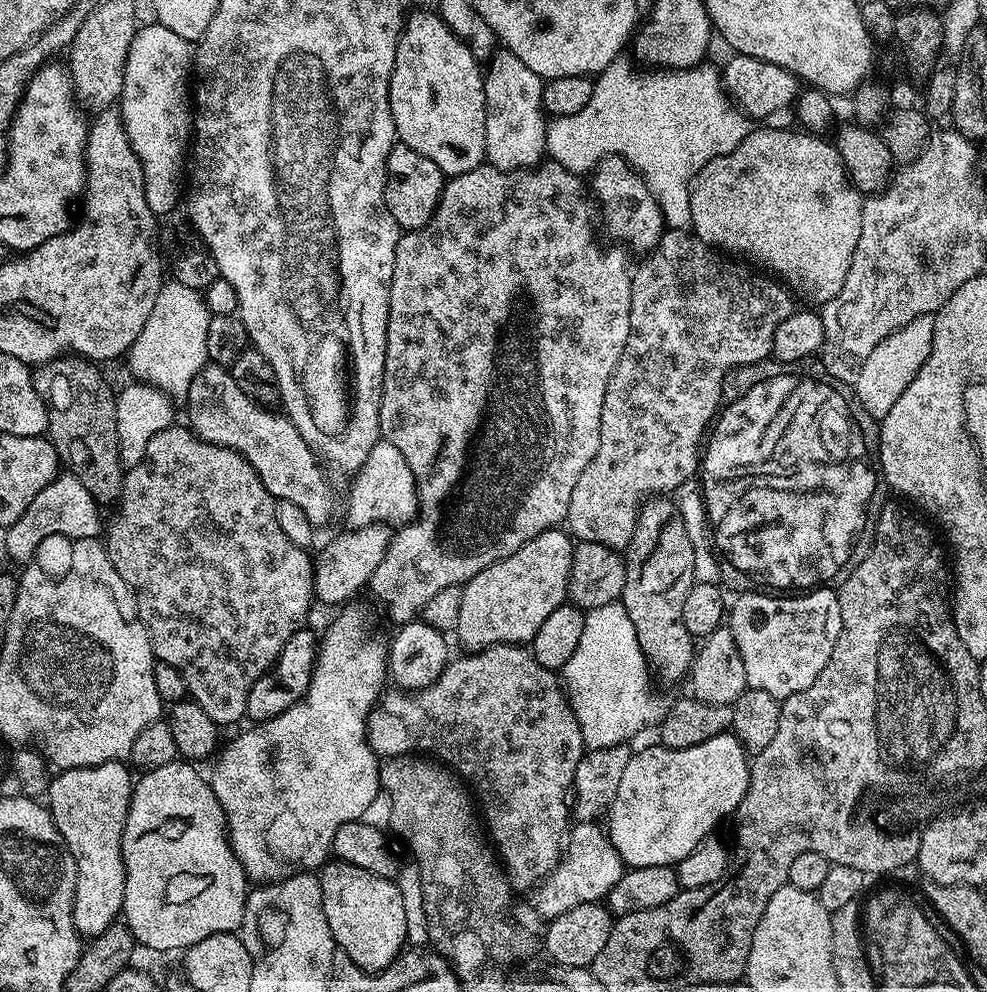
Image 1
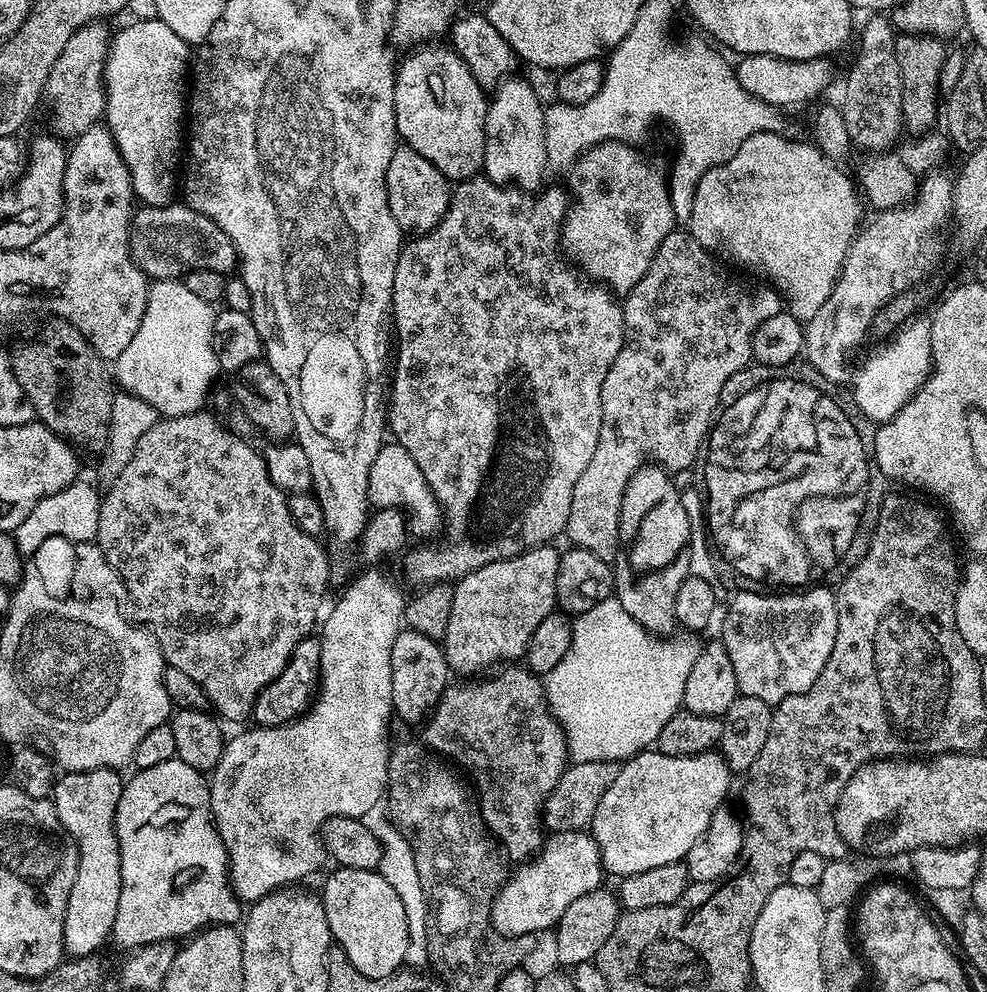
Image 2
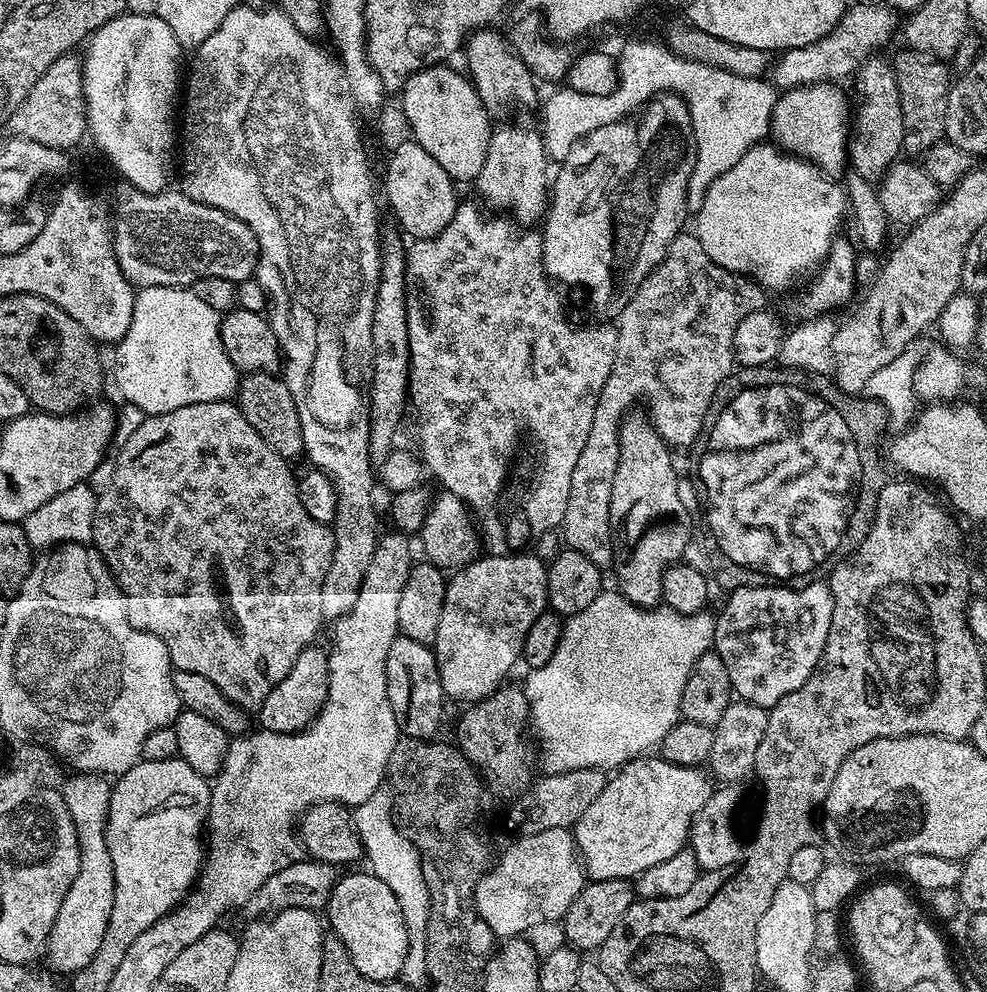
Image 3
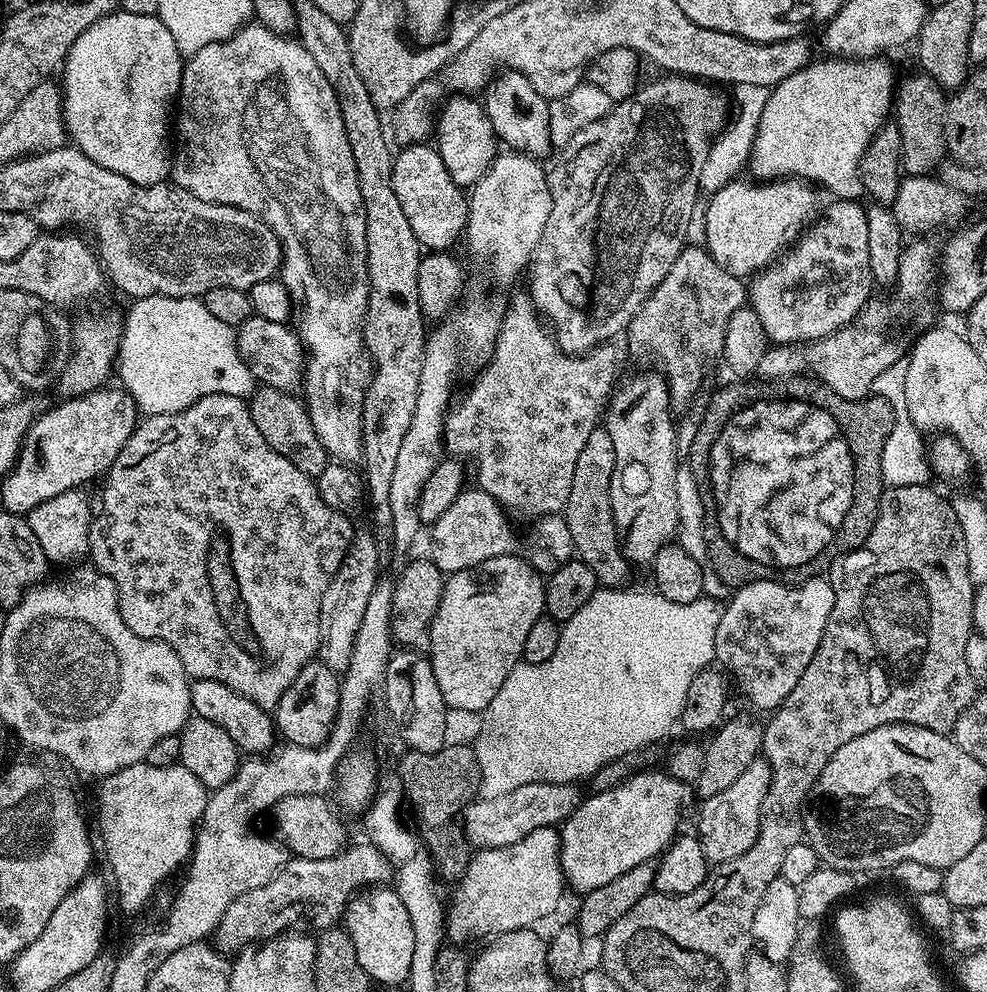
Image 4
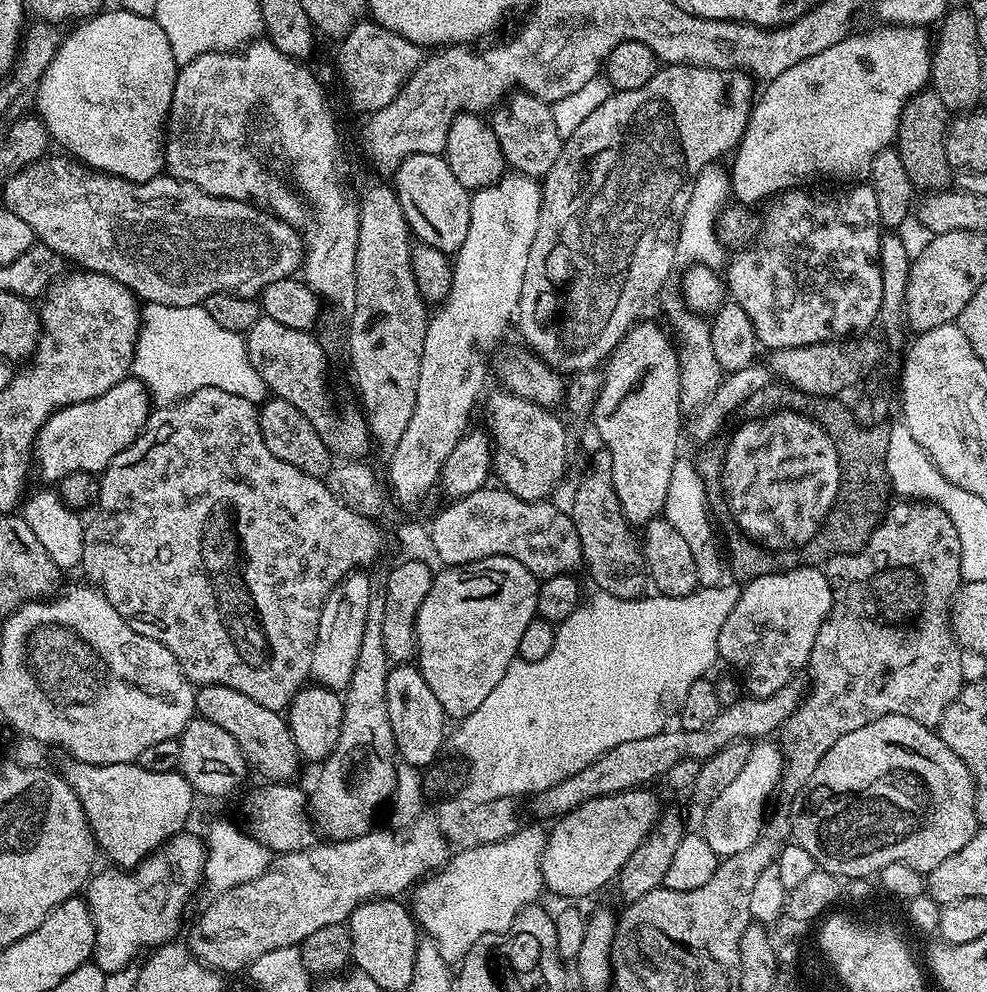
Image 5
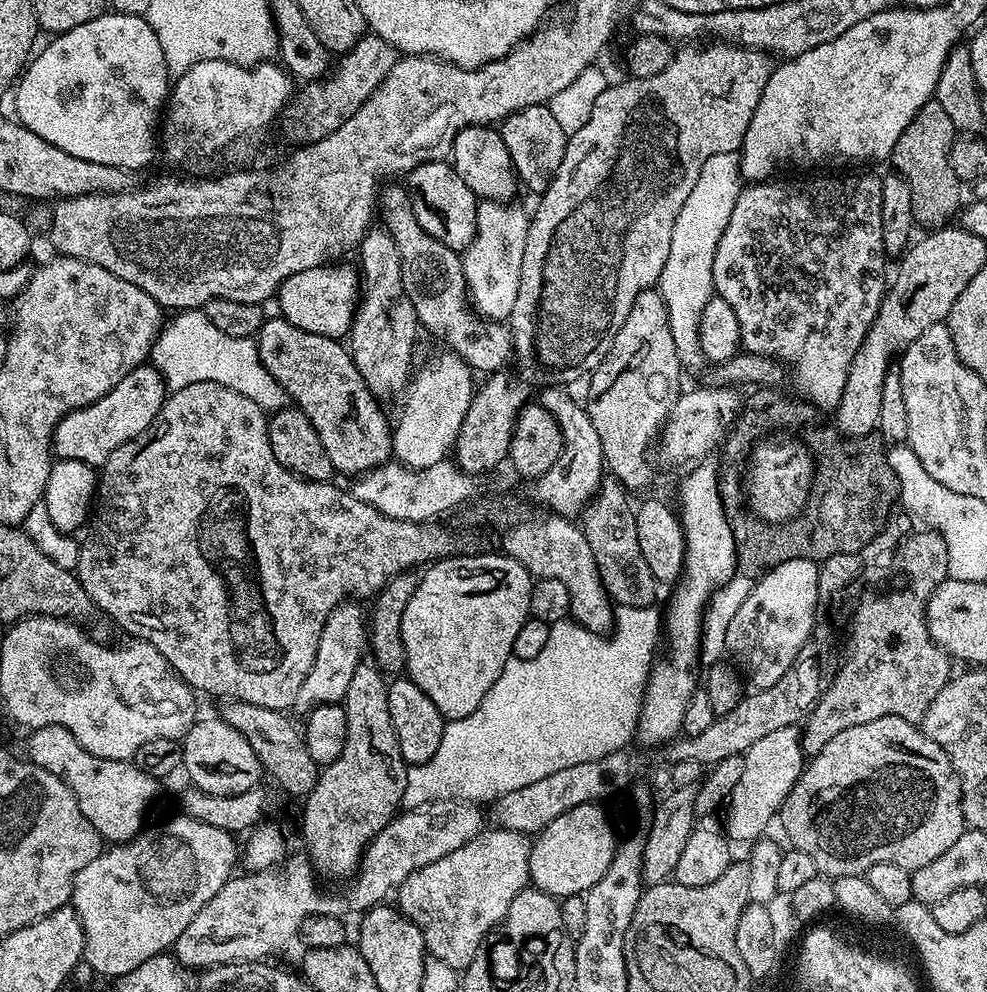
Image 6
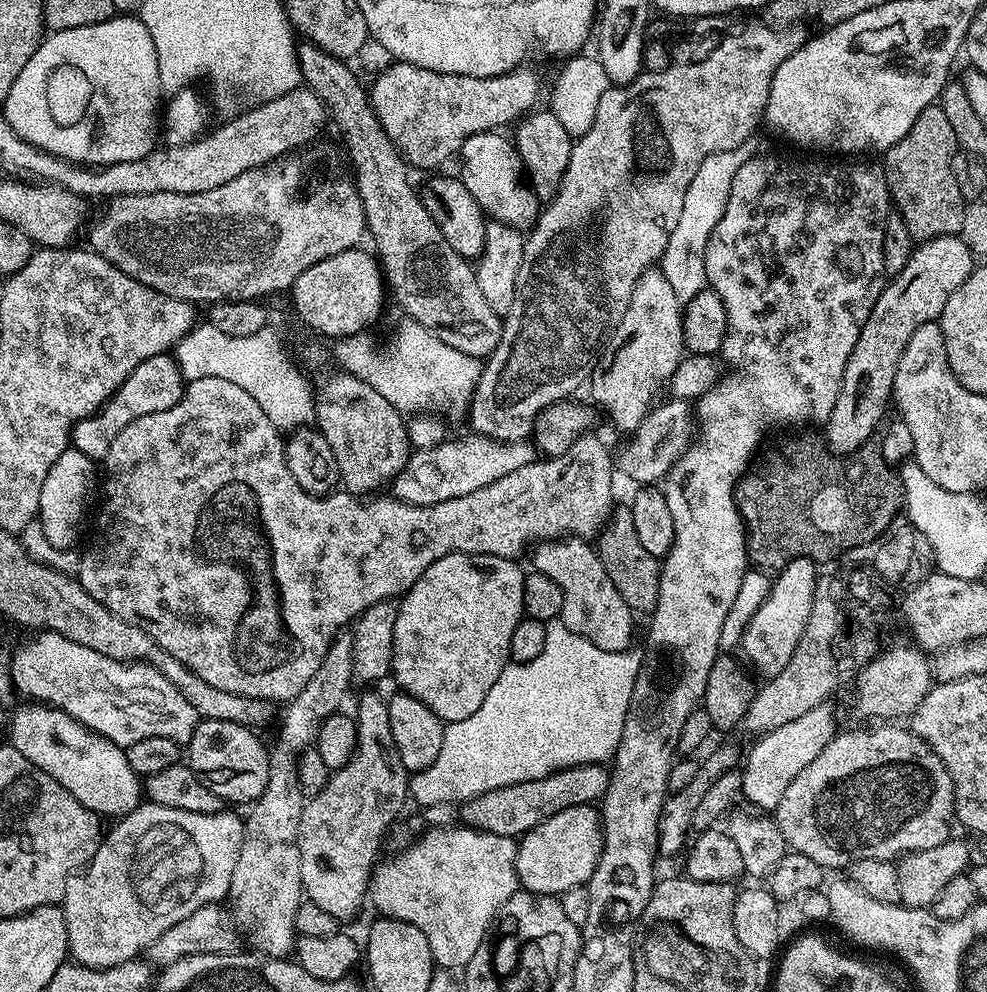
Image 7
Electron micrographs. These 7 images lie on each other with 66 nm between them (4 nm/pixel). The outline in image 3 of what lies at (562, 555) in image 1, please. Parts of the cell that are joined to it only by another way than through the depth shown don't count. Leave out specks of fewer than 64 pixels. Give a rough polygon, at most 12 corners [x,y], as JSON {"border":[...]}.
{"border":[[539,555],[448,580],[434,651],[449,701],[505,683],[548,608]]}

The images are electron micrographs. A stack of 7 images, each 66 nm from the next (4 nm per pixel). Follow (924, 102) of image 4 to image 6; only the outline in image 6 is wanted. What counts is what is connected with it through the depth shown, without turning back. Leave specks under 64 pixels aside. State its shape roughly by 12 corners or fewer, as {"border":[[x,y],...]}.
{"border":[[933,98],[892,151],[916,223],[935,230],[961,211],[950,167],[954,122]]}

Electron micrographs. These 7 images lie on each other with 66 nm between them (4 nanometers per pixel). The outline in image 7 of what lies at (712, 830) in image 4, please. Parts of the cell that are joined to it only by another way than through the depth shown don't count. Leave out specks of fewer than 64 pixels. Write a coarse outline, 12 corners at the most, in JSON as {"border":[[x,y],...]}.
{"border":[[827,703],[759,737],[743,799],[774,810],[838,731]]}

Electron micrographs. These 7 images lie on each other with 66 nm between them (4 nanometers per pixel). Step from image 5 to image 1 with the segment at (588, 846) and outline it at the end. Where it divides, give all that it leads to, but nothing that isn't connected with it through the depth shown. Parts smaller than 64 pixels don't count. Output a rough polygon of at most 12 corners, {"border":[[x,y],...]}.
{"border":[[735,734],[633,751],[606,813],[628,868],[673,866],[739,808]]}

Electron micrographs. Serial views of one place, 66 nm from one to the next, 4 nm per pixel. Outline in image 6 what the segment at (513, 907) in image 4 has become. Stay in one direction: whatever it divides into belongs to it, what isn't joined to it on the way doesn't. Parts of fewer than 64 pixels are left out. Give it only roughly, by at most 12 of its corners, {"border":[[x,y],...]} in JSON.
{"border":[[499,826],[394,893],[428,956],[463,970],[529,887],[529,833]]}

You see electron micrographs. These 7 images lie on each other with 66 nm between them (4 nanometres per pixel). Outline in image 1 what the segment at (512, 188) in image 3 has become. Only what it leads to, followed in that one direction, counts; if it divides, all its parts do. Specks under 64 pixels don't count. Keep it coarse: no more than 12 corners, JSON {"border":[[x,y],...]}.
{"border":[[522,58],[486,64],[493,168],[545,159],[545,81]]}

